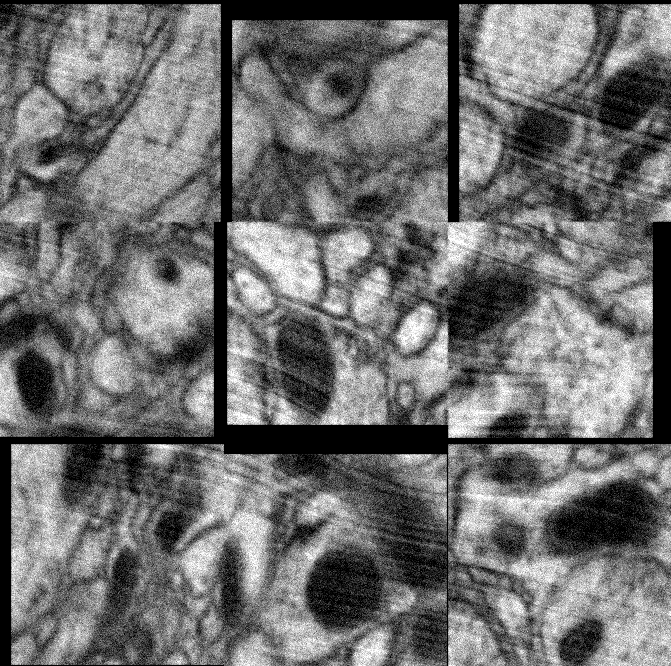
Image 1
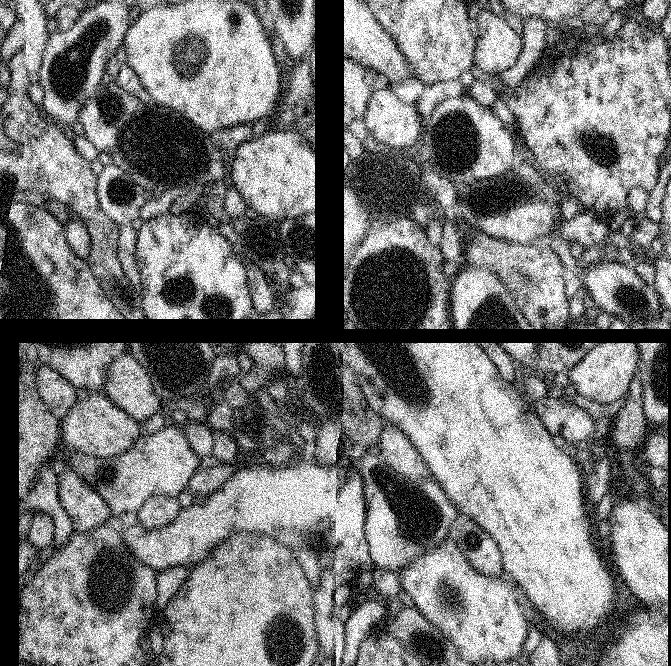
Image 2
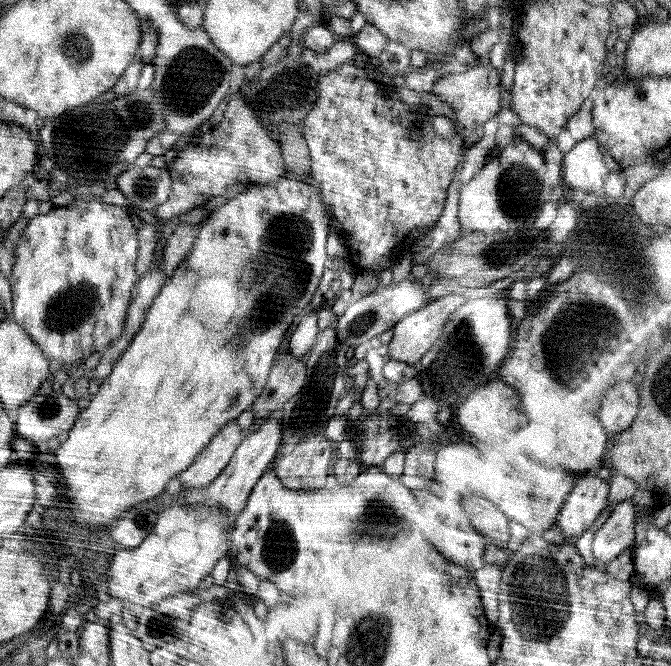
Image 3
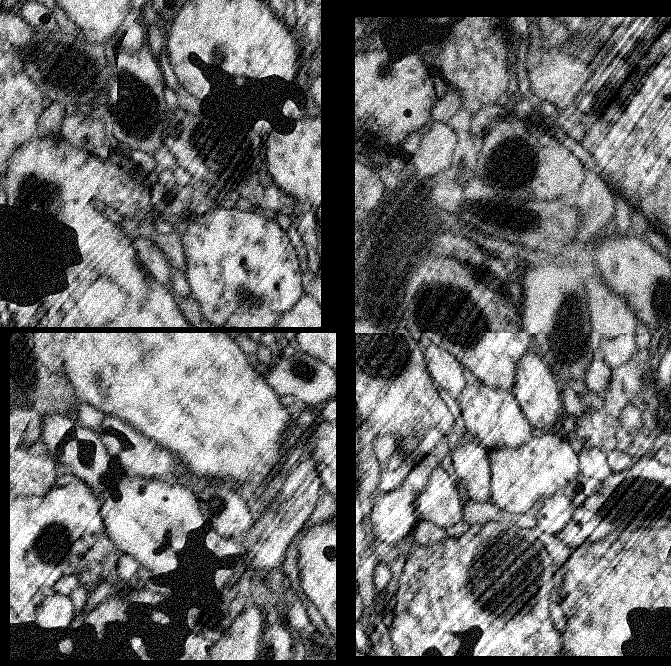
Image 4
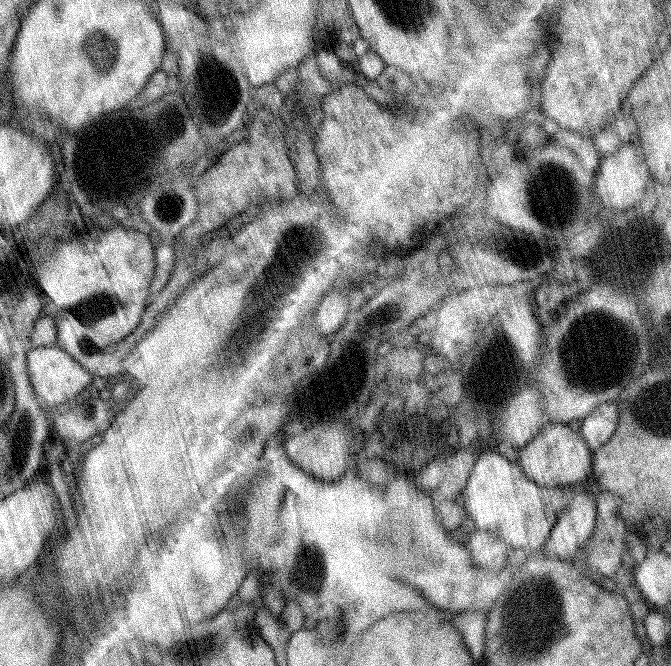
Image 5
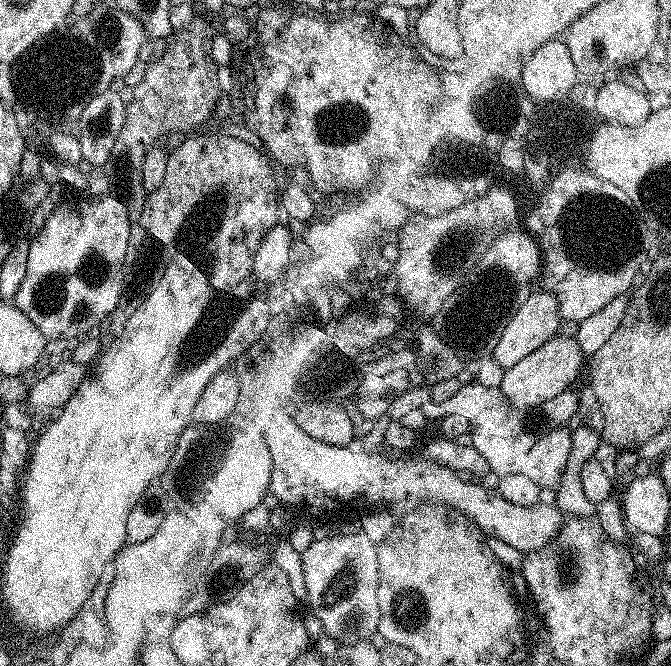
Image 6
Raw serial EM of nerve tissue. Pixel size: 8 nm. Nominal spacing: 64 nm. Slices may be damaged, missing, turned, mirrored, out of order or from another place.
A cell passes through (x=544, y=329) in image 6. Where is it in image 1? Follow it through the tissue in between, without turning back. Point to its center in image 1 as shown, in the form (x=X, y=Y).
(x=252, y=664)

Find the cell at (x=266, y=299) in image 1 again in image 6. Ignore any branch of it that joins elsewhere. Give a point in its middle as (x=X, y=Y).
(x=521, y=491)

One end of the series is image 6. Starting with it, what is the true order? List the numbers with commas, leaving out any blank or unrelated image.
6, 2, 5, 3, 4, 1

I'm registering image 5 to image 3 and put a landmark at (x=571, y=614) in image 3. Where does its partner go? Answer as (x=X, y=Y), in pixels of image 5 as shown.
(x=567, y=632)

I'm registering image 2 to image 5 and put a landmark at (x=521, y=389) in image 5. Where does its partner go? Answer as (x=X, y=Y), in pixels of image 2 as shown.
(x=145, y=363)

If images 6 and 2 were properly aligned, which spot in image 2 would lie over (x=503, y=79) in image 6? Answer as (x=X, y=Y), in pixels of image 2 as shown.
(x=435, y=121)

